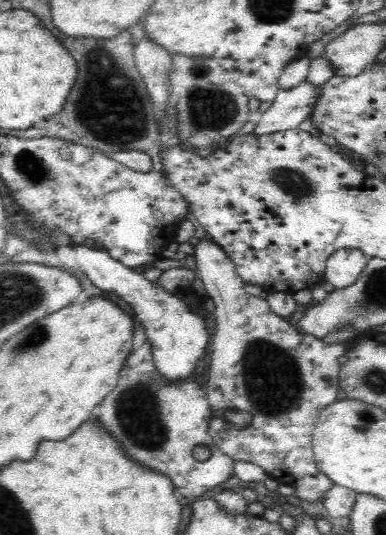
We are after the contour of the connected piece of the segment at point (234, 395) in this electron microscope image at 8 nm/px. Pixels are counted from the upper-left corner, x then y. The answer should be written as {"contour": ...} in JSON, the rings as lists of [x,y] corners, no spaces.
{"contour":[[[201,239],[194,246],[194,258],[197,277],[201,278],[207,291],[206,295],[214,302],[217,322],[217,330],[211,342],[211,366],[204,392],[207,393],[212,408],[219,408],[219,414],[221,408],[235,408],[253,413],[251,423],[243,429],[233,428],[217,415],[208,429],[208,434],[227,456],[262,466],[268,476],[275,478],[279,484],[294,487],[294,495],[300,501],[323,502],[324,492],[330,489],[334,482],[319,470],[315,462],[311,448],[312,435],[320,412],[339,398],[339,358],[350,349],[350,341],[329,344],[311,334],[298,332],[271,310],[266,299],[252,296],[244,290],[247,284],[238,275],[228,254],[215,241]]]}

